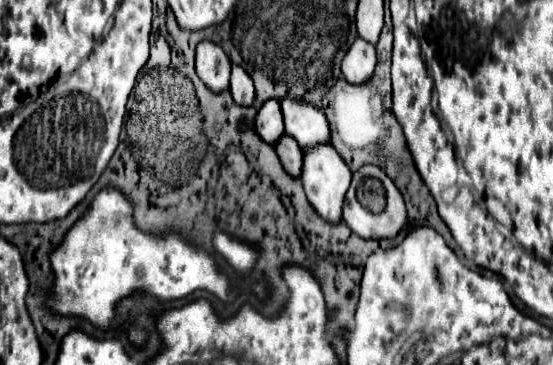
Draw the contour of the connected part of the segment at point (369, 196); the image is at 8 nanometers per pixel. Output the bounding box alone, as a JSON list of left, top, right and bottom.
[343,166,407,238]

